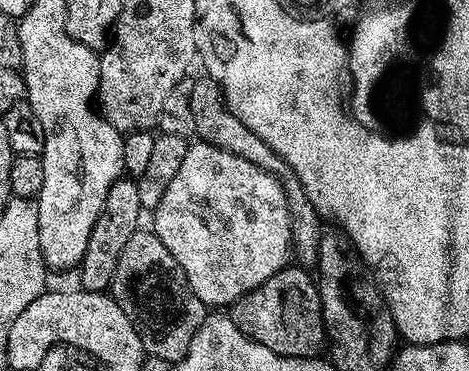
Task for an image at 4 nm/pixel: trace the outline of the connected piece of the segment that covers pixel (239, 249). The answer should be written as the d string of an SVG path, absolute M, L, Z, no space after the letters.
M197 140L190 145L187 156L183 156L183 165L180 166L179 173L172 178L167 192L163 192L163 200L159 200L156 210L152 211L151 218L153 218L153 223L151 223L153 233L159 236L159 240L163 240L163 248L167 248L167 252L171 252L171 256L175 256L179 268L185 273L185 283L191 288L191 292L195 292L195 296L199 296L199 300L203 300L206 308L232 307L233 303L240 300L244 294L259 288L259 284L263 284L263 280L271 280L271 276L275 276L275 272L279 272L291 262L293 221L287 208L287 196L283 196L283 188L278 184L277 178L263 172L263 168L251 164L251 160L243 160L243 156L235 156L235 152L227 152L223 148L212 146L210 142Z

